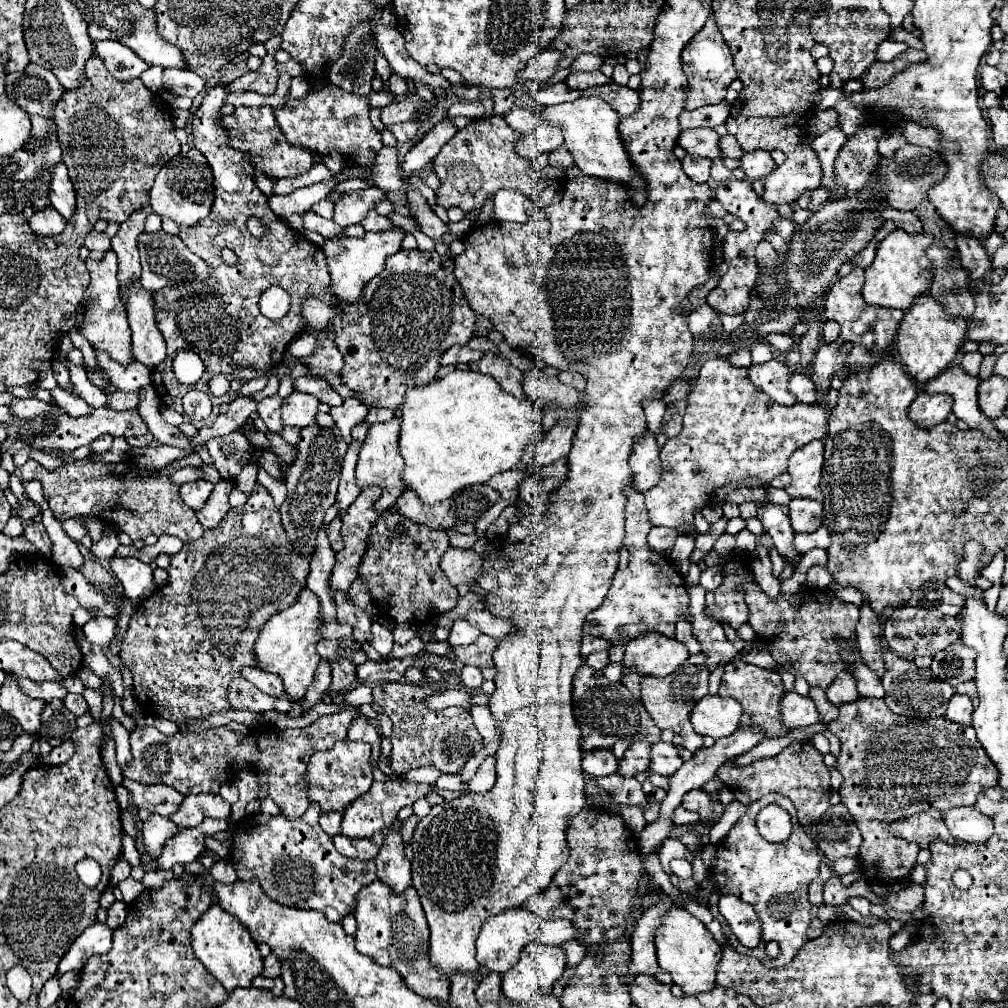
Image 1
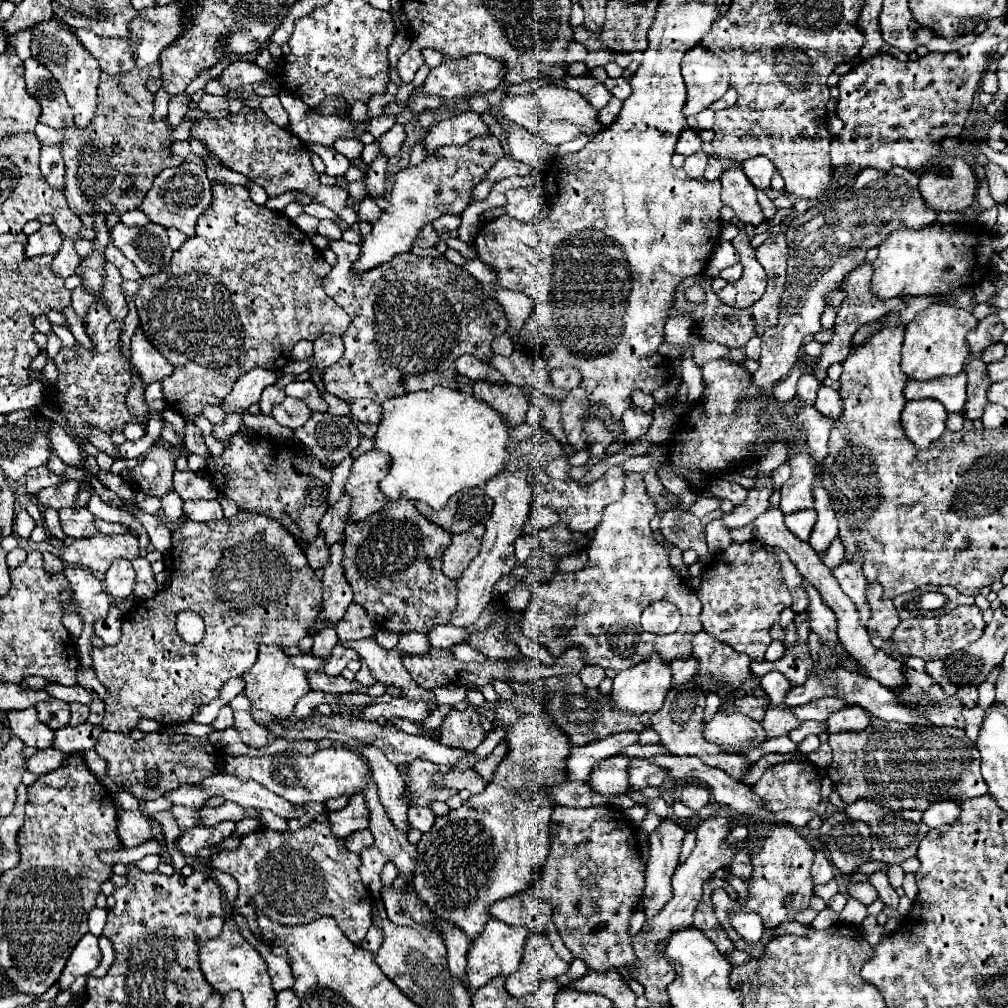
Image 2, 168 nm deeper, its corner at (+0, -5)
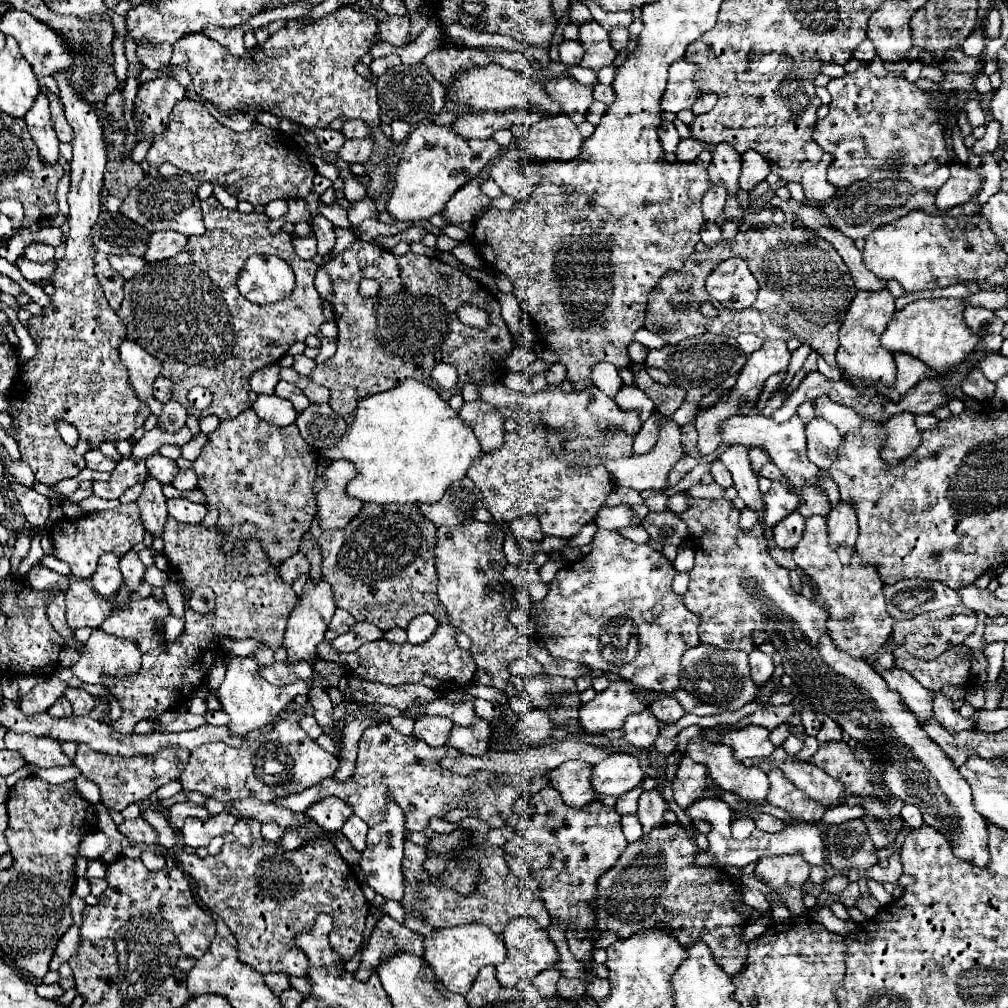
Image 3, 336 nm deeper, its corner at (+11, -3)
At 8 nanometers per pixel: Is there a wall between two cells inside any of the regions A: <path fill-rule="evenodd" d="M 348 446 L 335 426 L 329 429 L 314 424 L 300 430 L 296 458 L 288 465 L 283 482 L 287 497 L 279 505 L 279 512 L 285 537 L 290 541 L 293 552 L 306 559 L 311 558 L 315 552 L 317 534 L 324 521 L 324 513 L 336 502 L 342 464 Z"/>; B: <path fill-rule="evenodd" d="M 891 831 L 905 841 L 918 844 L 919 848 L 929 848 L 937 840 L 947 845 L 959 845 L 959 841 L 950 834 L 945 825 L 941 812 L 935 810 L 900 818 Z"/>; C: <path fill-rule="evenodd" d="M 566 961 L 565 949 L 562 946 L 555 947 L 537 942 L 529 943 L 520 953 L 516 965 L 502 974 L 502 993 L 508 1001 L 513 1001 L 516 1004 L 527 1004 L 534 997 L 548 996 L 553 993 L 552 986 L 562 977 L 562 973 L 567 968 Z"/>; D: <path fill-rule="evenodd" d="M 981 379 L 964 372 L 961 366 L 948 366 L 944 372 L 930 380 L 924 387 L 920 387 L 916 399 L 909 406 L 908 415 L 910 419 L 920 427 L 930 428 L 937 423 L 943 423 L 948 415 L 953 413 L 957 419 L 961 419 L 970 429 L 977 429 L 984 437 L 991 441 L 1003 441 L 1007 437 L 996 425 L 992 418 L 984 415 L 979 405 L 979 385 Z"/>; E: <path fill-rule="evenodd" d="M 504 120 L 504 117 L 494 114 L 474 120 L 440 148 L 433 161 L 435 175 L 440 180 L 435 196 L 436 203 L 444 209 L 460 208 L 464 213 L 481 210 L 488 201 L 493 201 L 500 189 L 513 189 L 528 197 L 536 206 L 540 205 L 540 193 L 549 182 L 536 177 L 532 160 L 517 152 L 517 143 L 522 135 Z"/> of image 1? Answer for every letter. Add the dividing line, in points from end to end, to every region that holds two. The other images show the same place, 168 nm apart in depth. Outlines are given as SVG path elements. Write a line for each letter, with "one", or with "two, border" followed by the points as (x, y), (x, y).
A: one
B: one
C: one
D: two, border (923, 387), (930, 392), (945, 392), (950, 395), (953, 401), (951, 409), (953, 412)
E: one

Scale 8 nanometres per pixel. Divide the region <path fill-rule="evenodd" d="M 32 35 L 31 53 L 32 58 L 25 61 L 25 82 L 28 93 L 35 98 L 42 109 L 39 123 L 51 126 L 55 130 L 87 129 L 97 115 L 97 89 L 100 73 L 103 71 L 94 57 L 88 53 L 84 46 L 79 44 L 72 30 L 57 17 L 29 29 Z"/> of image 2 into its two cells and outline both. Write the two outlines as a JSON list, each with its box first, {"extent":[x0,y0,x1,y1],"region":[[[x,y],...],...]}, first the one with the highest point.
[{"extent":[29,17,103,129],"region":[[[57,17],[29,29],[32,35],[32,57],[44,64],[58,82],[68,105],[72,107],[75,127],[87,129],[97,115],[97,89],[100,73],[103,71],[94,57],[79,44],[72,30]]]},{"extent":[25,57,75,131],"region":[[[34,57],[25,61],[25,82],[28,93],[31,93],[42,109],[39,123],[63,131],[75,127],[73,110],[64,92],[48,68]]]}]

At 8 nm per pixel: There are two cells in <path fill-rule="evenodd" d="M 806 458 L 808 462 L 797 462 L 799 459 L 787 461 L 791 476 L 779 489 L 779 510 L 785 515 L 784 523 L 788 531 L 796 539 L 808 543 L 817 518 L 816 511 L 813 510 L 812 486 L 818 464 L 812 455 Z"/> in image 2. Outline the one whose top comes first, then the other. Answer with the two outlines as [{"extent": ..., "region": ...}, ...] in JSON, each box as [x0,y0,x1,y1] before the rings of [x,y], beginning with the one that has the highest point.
[{"extent":[779,455,818,515],"region":[[[812,455],[806,458],[808,462],[797,462],[799,459],[787,461],[791,468],[791,476],[779,489],[781,494],[779,510],[784,515],[813,509],[812,486],[818,464]]]},{"extent":[784,509,816,543],"region":[[[813,509],[800,510],[792,514],[785,515],[784,523],[788,531],[801,542],[808,543],[812,527],[816,522],[816,511]]]}]

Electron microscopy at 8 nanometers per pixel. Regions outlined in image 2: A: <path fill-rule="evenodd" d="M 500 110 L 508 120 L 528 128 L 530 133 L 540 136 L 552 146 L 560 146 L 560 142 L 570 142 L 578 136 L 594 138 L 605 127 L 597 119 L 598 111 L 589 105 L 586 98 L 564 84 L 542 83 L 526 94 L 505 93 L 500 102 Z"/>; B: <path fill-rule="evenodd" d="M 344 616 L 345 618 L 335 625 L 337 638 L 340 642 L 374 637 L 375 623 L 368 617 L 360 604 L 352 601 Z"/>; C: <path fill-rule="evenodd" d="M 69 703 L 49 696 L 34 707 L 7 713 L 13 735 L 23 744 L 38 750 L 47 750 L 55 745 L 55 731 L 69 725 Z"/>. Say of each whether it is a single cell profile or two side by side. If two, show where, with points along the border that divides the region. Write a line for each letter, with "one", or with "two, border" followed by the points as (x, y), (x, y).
A: one
B: one
C: two, border (34, 707), (36, 717), (54, 731)

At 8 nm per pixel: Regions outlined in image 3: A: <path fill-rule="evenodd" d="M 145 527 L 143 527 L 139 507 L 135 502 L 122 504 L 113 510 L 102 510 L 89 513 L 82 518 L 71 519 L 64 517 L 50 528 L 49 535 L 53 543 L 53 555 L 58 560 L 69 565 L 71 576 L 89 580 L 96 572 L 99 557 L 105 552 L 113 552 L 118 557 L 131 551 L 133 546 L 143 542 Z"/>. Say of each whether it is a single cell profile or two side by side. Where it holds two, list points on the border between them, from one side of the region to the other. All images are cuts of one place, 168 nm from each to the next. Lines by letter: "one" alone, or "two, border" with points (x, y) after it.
A: one

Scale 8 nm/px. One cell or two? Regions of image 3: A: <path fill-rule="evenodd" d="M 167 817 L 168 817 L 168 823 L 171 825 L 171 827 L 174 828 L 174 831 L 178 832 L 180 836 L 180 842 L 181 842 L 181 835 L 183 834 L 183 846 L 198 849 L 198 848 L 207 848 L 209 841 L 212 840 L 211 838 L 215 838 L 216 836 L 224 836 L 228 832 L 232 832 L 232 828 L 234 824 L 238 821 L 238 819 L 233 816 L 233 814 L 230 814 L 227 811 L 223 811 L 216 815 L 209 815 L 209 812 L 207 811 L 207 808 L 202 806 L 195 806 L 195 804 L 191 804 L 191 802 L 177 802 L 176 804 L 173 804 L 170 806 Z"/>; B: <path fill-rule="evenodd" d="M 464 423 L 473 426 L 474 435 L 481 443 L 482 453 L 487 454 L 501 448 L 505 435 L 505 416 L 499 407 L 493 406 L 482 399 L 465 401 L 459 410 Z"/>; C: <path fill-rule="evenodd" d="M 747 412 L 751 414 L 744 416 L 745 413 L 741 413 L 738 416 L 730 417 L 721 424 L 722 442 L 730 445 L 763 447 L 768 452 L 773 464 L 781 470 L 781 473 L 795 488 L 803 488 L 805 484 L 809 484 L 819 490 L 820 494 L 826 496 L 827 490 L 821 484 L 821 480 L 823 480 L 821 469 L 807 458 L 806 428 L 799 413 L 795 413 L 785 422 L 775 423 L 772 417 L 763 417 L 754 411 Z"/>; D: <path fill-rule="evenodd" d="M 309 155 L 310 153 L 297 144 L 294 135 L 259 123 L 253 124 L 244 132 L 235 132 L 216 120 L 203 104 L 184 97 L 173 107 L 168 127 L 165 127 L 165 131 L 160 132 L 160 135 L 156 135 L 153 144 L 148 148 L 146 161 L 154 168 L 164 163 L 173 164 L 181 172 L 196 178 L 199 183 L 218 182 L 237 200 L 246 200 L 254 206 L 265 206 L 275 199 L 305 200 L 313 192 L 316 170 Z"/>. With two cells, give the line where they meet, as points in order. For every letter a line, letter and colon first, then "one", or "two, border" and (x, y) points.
A: two, border (209, 815), (205, 818), (190, 816), (184, 821), (178, 833)
B: one
C: one
D: one

